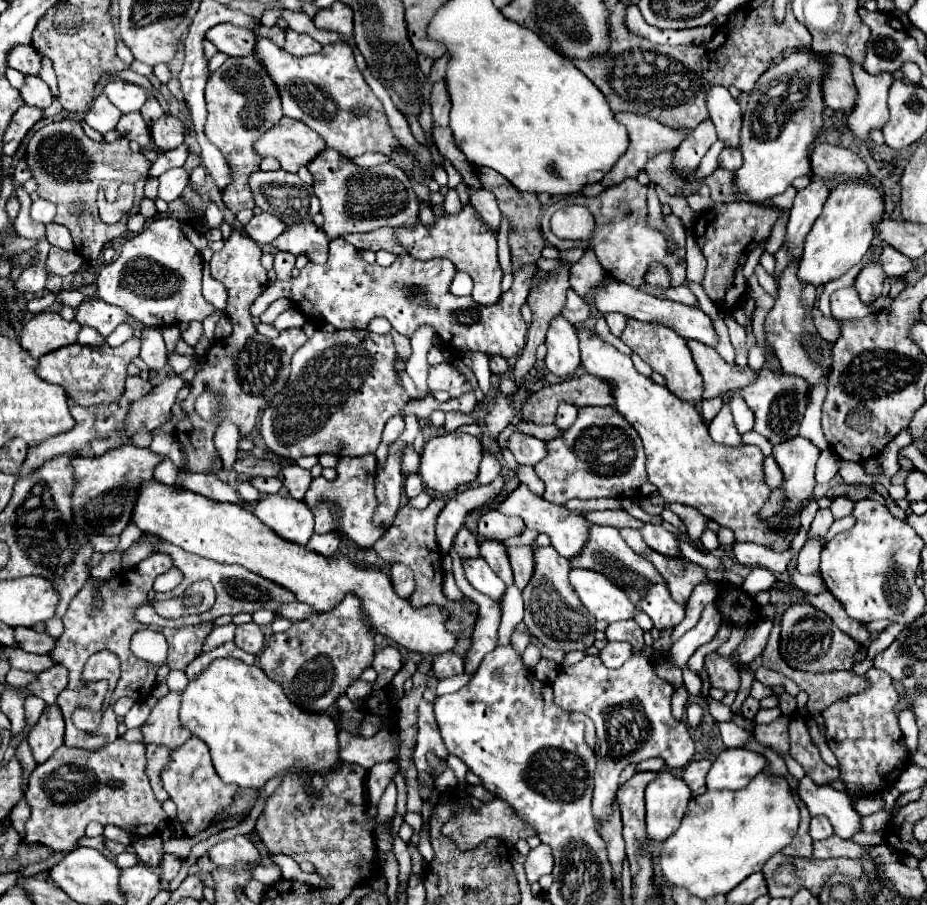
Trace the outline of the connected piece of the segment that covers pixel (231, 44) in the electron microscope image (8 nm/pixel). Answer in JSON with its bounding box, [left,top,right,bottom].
[206,24,254,56]

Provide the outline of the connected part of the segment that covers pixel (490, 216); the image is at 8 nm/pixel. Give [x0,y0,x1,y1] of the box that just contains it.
[468,188,500,230]

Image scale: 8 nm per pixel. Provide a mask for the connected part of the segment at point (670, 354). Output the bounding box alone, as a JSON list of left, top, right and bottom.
[620,318,704,402]

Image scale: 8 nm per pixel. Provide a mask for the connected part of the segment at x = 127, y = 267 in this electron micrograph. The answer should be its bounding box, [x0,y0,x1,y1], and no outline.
[98,218,216,326]

